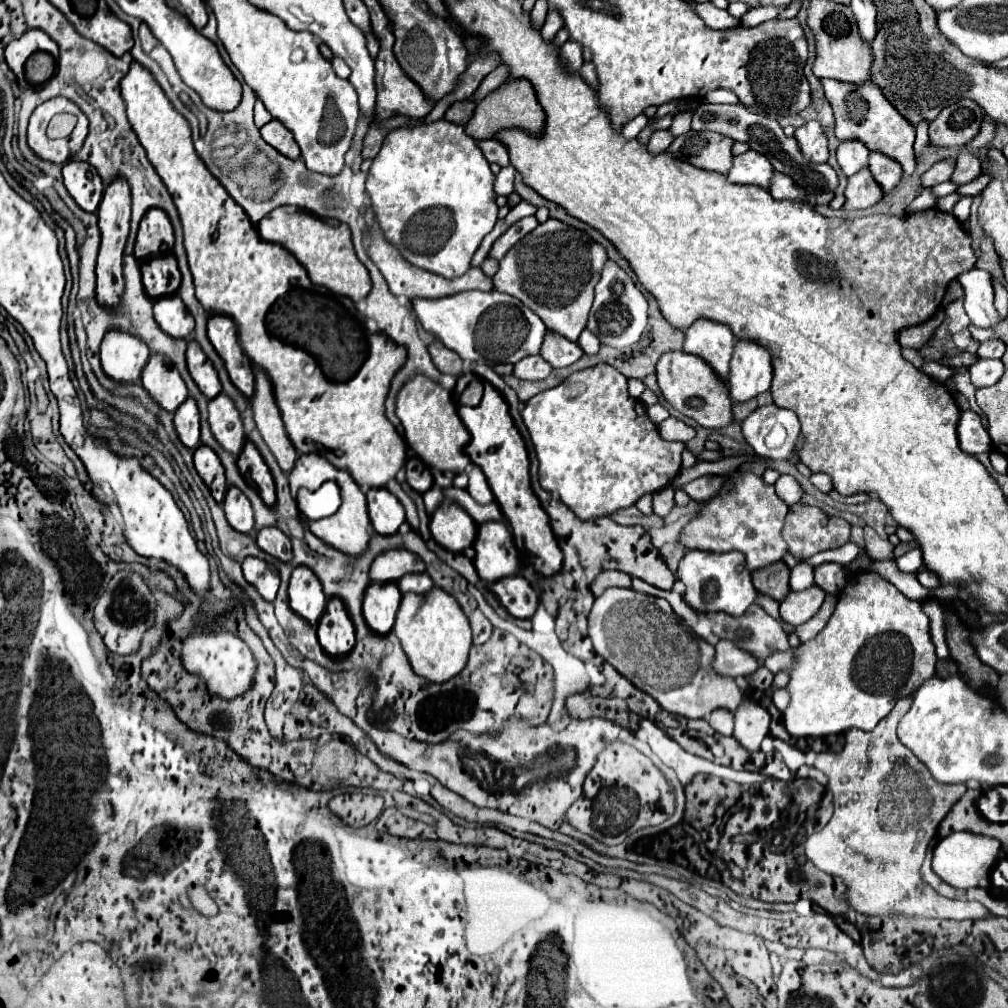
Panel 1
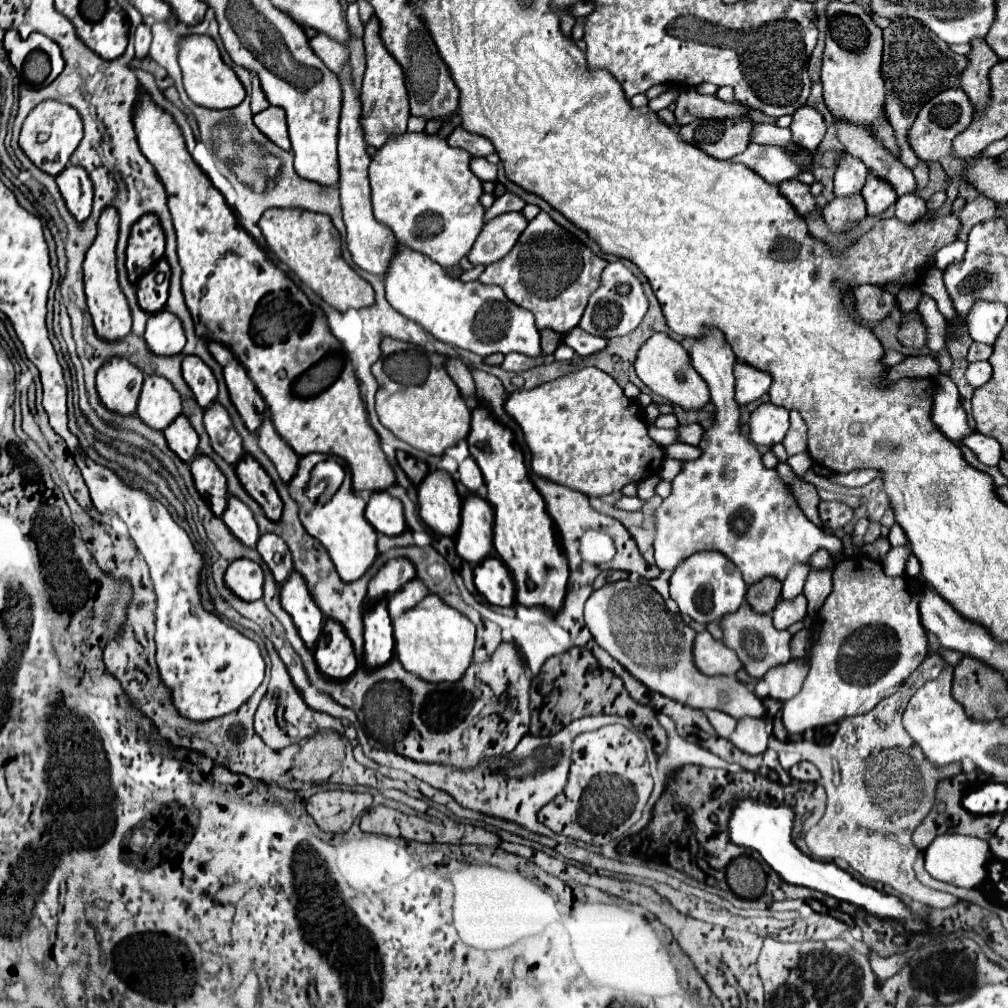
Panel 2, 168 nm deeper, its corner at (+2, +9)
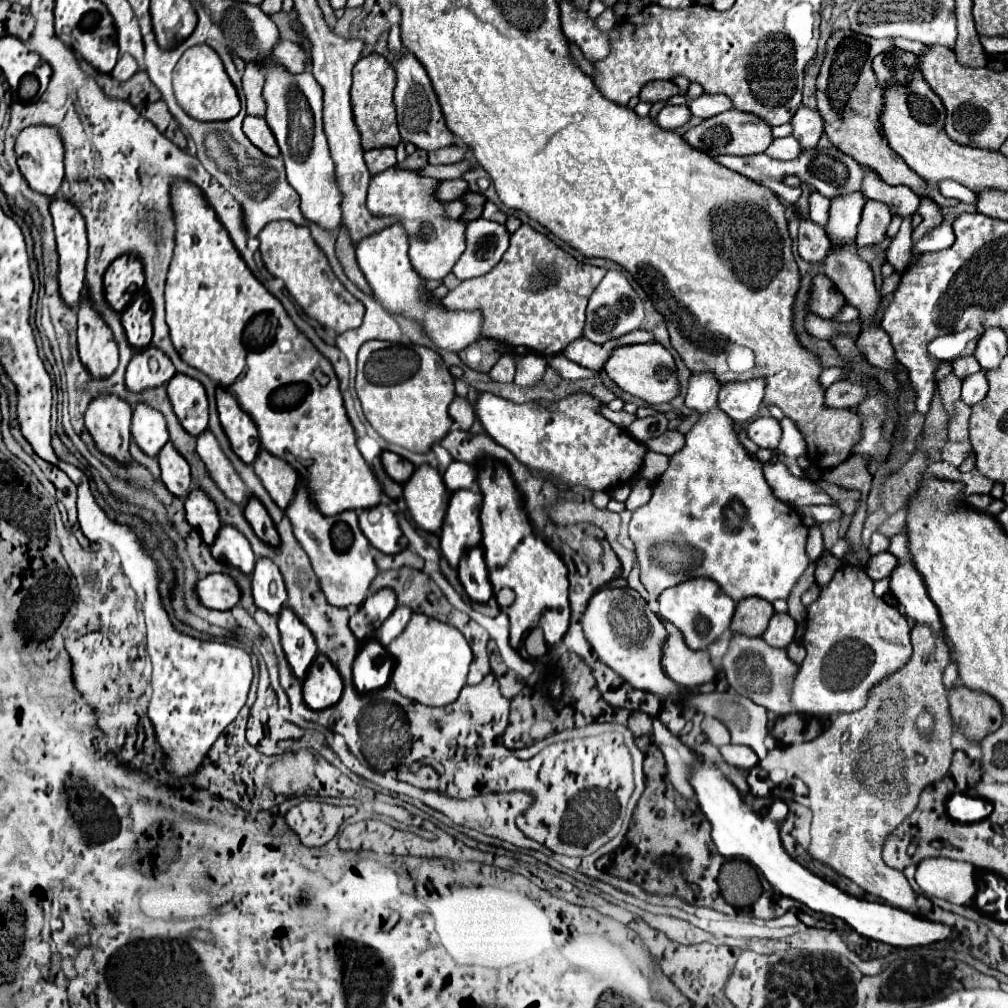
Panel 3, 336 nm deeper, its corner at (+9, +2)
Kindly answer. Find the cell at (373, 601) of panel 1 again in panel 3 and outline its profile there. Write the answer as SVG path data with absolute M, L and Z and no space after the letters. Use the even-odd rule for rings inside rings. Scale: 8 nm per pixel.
M366 641L354 661L354 685L360 693L370 693L384 687L390 681L392 657L376 641Z

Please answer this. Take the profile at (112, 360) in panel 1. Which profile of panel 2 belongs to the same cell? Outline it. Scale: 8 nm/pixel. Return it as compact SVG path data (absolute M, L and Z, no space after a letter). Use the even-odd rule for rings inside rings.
M107 360L97 372L97 392L101 402L115 412L131 414L137 408L137 398L143 386L143 372L127 360Z

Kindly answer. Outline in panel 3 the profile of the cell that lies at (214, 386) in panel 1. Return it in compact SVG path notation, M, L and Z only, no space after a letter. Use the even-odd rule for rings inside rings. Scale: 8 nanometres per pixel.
M174 375L166 385L172 409L186 433L198 437L208 429L208 399L200 381L188 375Z

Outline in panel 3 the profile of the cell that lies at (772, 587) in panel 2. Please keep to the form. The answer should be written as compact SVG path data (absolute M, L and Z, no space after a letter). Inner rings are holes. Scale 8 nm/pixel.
M748 597L738 603L736 613L732 617L730 633L760 637L768 629L768 621L772 615L774 615L772 603L758 597Z

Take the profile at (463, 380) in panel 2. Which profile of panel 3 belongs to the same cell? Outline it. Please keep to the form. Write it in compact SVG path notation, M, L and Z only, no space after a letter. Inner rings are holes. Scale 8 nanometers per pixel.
M454 399L450 409L448 409L450 419L462 429L462 431L470 431L470 427L474 425L474 411L472 405L468 405L466 399Z

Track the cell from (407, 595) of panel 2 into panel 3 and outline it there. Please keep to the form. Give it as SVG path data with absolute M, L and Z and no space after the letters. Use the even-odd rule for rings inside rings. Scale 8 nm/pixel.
M398 605L398 607L392 611L392 615L382 623L380 631L376 633L378 643L386 647L392 639L396 639L396 637L406 629L406 625L408 625L408 621L410 621L410 615L412 615L412 611L410 611L408 607Z

